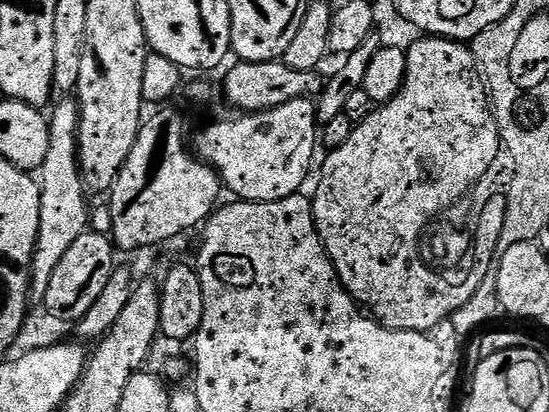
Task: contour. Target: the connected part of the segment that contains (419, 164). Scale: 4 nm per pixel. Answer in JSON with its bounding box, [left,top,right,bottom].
[313,35,506,333]

